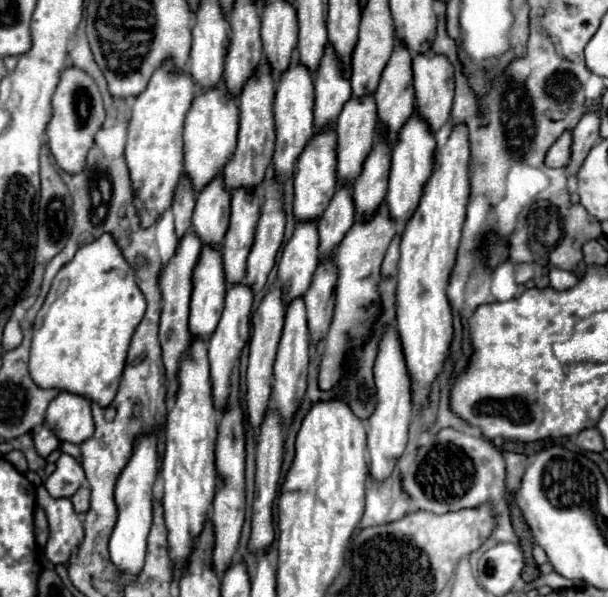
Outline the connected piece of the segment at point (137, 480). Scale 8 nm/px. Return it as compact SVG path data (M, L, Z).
M140 436L134 444L134 454L126 468L122 470L114 498L118 506L118 522L110 538L110 558L122 572L138 574L144 566L146 556L146 536L152 526L152 486L158 476L158 454L156 454L156 436Z

